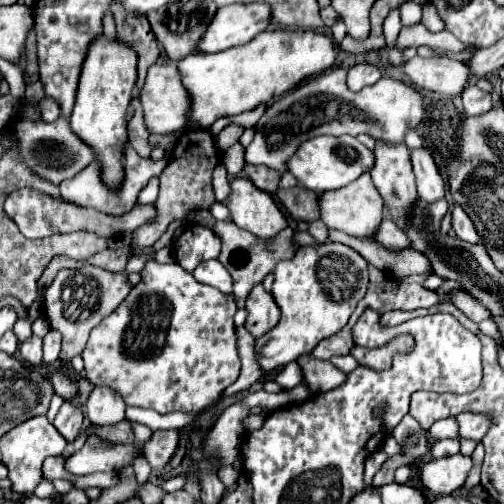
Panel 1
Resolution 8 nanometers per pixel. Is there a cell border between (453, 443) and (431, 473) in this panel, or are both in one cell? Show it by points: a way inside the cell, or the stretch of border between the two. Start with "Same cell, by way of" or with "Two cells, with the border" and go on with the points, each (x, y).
Two cells, with the border (428, 458), (447, 458), (448, 456), (453, 456), (454, 454), (457, 454), (460, 451)

